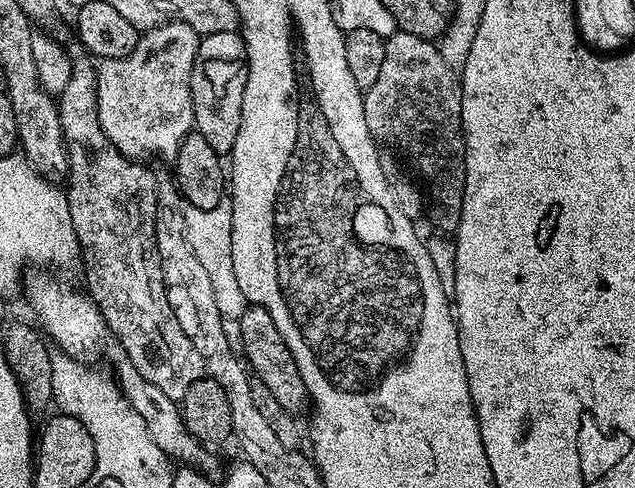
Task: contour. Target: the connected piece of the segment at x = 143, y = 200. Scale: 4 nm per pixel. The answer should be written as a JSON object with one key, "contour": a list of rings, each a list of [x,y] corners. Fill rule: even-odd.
{"contour":[[[89,58],[86,59],[73,60],[72,77],[68,77],[67,87],[56,99],[60,129],[64,133],[70,162],[70,188],[67,186],[64,192],[72,213],[72,229],[76,229],[80,263],[81,266],[86,266],[85,290],[100,309],[108,329],[112,329],[128,353],[132,365],[136,365],[140,377],[157,385],[164,393],[168,393],[168,397],[181,401],[184,393],[188,393],[188,385],[203,378],[204,364],[200,353],[196,351],[191,332],[182,328],[182,323],[174,316],[170,299],[166,296],[168,284],[162,279],[162,266],[158,260],[154,236],[158,181],[155,172],[146,168],[149,166],[121,155],[116,145],[108,141],[98,116],[98,73],[95,64]]]}

